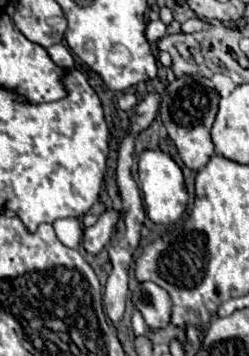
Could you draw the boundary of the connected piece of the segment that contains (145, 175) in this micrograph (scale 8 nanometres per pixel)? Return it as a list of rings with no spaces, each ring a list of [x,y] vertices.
[[[143,151],[139,157],[139,179],[141,179],[141,191],[143,191],[143,203],[147,209],[147,217],[153,223],[163,223],[163,225],[171,225],[177,223],[189,203],[189,195],[185,189],[185,181],[183,181],[183,173],[179,169],[179,165],[171,159],[171,155],[163,153],[163,151]]]

